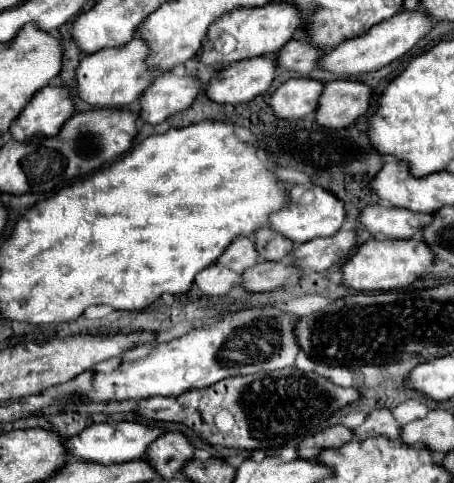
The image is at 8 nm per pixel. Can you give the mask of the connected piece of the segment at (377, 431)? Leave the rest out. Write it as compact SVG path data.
M383 408L383 410L373 410L361 426L353 428L353 434L359 440L373 438L373 436L385 436L389 440L397 440L401 434L401 426L393 418L393 414Z

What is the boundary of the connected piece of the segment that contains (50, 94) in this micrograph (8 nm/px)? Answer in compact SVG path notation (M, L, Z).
M45 86L25 106L17 122L11 126L11 136L27 142L35 136L53 136L75 114L75 102L67 88Z

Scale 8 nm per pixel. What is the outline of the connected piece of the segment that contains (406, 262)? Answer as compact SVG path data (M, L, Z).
M371 238L361 244L343 264L343 284L355 290L397 290L433 272L435 254L423 240L379 240Z

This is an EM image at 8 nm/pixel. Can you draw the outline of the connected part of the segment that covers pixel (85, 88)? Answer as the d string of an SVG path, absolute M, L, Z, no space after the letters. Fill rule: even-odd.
M135 36L131 42L119 48L103 48L95 54L87 54L77 68L77 92L79 98L91 106L127 106L141 98L145 88L155 80L155 72L147 66L149 46L143 38Z

